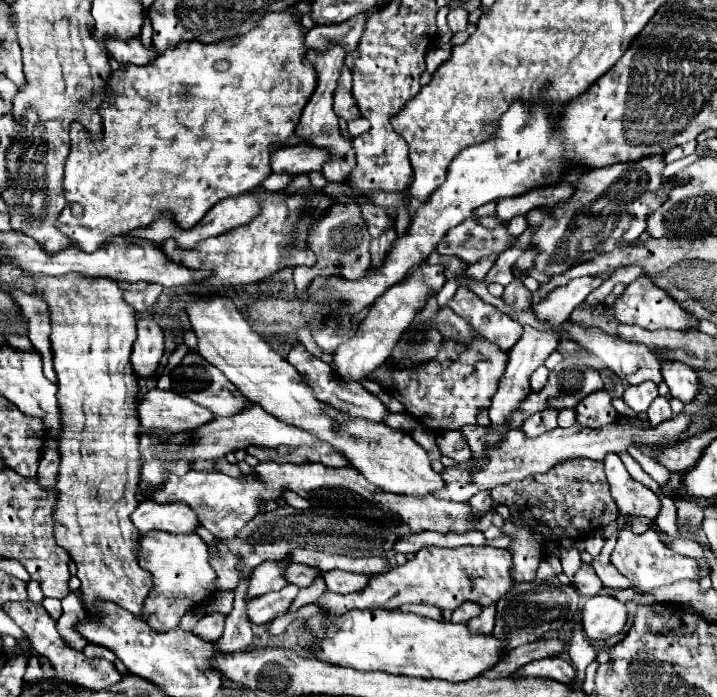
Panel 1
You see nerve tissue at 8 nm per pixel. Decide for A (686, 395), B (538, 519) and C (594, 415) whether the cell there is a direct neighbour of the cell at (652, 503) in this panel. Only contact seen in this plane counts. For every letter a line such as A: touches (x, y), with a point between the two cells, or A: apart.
A: apart
B: touches (610, 489)
C: apart

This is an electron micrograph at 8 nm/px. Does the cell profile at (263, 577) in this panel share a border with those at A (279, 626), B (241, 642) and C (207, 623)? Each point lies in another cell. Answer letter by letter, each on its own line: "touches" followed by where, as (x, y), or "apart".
A: apart
B: touches (245, 590)
C: apart

